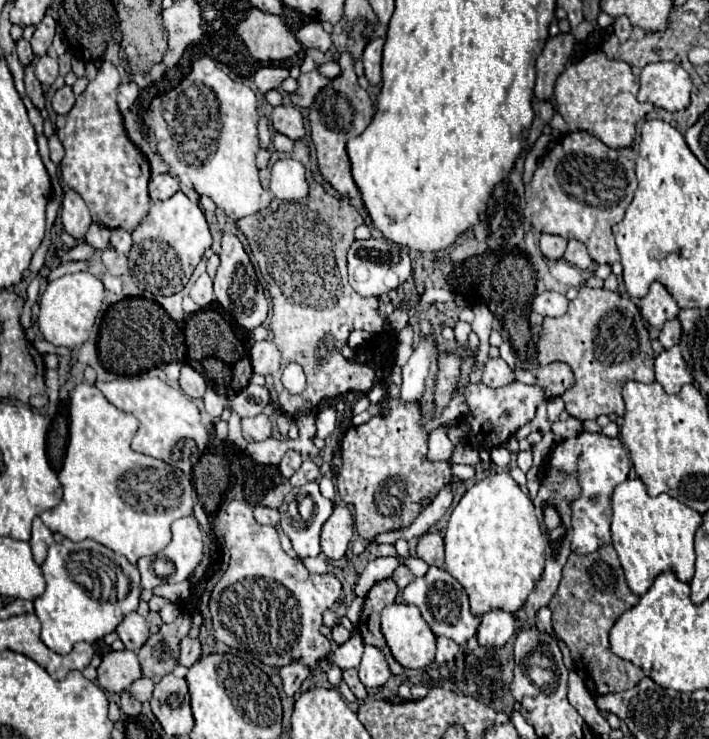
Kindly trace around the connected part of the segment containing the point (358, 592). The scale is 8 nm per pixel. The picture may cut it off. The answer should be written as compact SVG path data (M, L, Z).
M381 557L381 559L373 559L367 563L365 571L359 575L359 581L355 583L355 597L365 597L365 585L371 587L375 585L379 579L383 577L391 577L393 571L399 567L401 563L395 557Z

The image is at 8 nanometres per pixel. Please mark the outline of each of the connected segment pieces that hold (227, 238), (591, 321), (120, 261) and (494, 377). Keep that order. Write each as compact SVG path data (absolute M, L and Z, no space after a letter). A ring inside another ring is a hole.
M223 235L223 241L221 241L221 265L217 269L217 275L215 275L215 297L217 301L235 317L235 321L239 325L243 325L245 329L255 329L259 327L265 317L267 317L267 299L263 295L263 287L259 285L257 281L257 275L253 271L253 265L247 257L247 253L243 251L243 245L241 241L235 237L235 235Z
M581 287L579 295L569 303L569 311L561 317L545 317L543 327L537 337L537 363L543 367L547 363L567 363L575 375L573 387L569 387L561 399L565 401L565 411L579 419L597 419L599 415L623 415L623 399L621 391L617 391L625 381L641 381L641 383L651 383L655 381L653 375L653 349L651 349L651 337L647 333L645 321L637 309L637 305L621 297L619 293L607 291L607 289L591 289L591 287Z
M111 247L101 253L101 259L103 259L103 265L107 267L107 271L109 271L111 275L123 275L123 273L129 271L129 269L127 269L127 257L121 255L121 253L117 253L117 251L111 249Z
M497 357L497 359L489 359L483 367L483 385L491 387L491 389L497 389L497 387L505 387L509 385L511 381L515 379L513 371L507 367L507 363Z

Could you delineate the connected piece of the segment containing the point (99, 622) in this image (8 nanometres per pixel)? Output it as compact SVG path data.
M65 539L49 547L47 561L41 565L43 577L47 581L47 589L41 597L33 601L33 605L35 605L35 615L43 625L41 641L59 655L71 653L73 645L79 641L95 643L103 639L107 633L113 633L123 618L131 611L135 611L139 605L141 589L139 589L137 569L133 569L131 573L125 573L125 577L129 579L129 591L125 599L115 599L115 601L109 599L107 589L111 587L113 591L117 585L113 581L109 585L107 571L113 571L113 567L117 565L117 555L115 553L103 555L103 551L109 551L109 549L105 549L103 545L91 539L85 539L79 543Z

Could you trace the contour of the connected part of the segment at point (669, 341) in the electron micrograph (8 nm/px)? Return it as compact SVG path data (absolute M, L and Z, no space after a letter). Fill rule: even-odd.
M675 317L675 319L669 319L665 325L663 325L663 329L661 329L661 335L659 335L659 341L661 341L661 345L665 347L665 349L669 349L669 347L673 347L673 345L677 345L679 343L679 339L681 339L681 323L679 323L679 319Z

